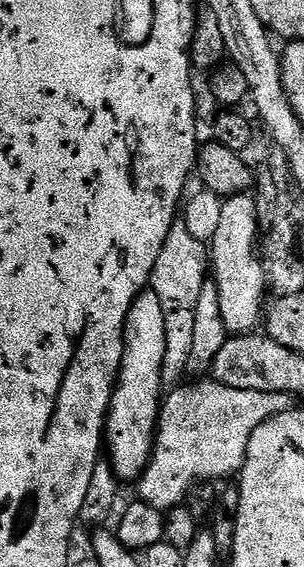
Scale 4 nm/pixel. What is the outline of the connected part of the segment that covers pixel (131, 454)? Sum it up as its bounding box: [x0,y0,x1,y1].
[104,291,167,482]

